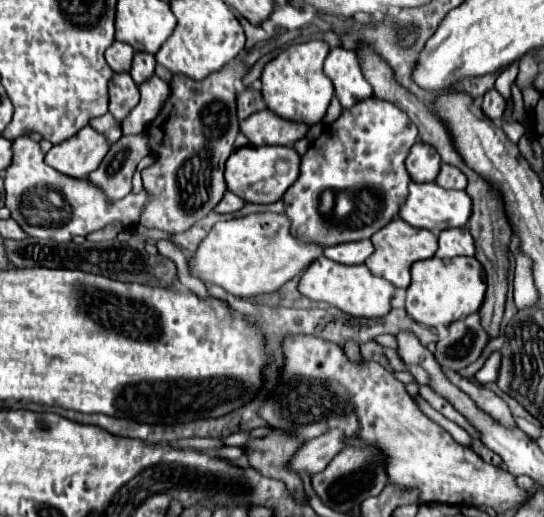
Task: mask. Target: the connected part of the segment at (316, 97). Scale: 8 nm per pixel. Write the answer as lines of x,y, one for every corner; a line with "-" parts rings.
312,39
306,43
290,45
270,63
266,63
260,81
262,81
262,99
266,101
268,111
294,123
304,125
320,123
330,105
330,99
334,97
332,83
322,71
322,63
328,51
330,51
328,43
324,43
322,39

